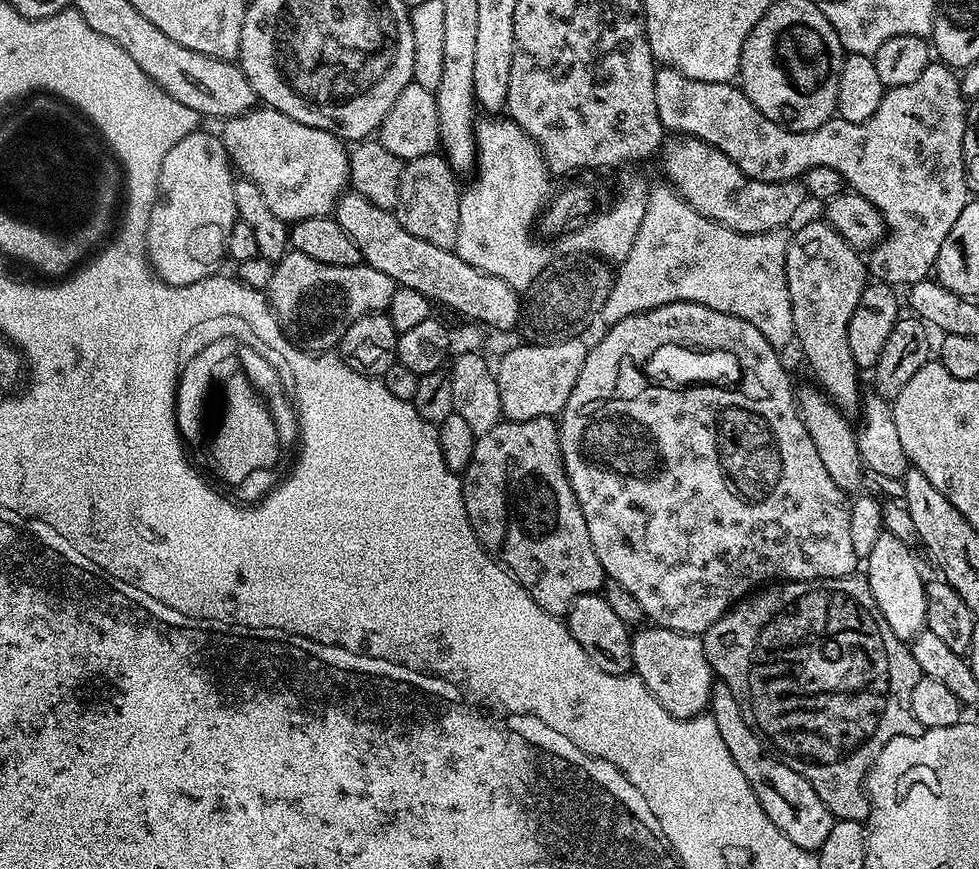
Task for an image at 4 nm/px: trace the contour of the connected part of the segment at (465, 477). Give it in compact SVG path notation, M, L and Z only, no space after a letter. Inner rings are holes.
M553 417L530 418L529 420L509 420L494 425L486 434L476 438L474 454L470 458L470 466L462 473L462 503L466 506L466 514L470 518L470 526L474 530L477 540L482 542L486 551L496 557L510 575L546 610L551 616L560 618L580 595L599 593L605 587L606 577L602 562L598 562L598 554L594 554L594 542L590 542L590 530L586 530L586 518L582 518L582 506L578 506L578 498L570 486L570 478L564 469L562 446L560 445L560 426Z

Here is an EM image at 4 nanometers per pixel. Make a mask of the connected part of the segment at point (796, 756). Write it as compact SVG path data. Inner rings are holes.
M853 574L842 578L829 580L789 580L787 582L772 582L767 586L747 595L739 605L733 607L714 626L710 626L702 633L706 662L710 662L713 673L718 677L719 683L730 686L738 707L742 709L742 718L756 731L756 735L764 741L765 745L779 759L783 760L790 770L798 770L810 786L826 802L830 814L836 820L867 821L869 814L868 798L866 795L866 781L868 769L882 754L886 742L899 736L920 736L925 728L920 725L918 718L914 718L914 710L910 706L910 698L914 694L914 686L918 686L921 678L918 662L914 662L911 647L905 641L899 640L886 626L886 618L882 618L882 610L878 610L878 602L874 602L874 594L870 594L867 575Z

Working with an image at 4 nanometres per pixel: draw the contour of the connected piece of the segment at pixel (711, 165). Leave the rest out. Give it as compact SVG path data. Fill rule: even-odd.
M677 135L663 145L667 183L687 200L698 214L735 232L761 236L763 232L783 229L808 200L808 189L801 179L762 182L742 174L726 154L694 136Z

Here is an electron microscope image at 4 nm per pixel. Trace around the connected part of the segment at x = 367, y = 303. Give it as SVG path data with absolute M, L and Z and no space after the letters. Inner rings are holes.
M289 250L281 260L275 261L266 295L276 321L289 340L306 352L318 353L335 349L342 334L346 334L358 318L387 310L396 287L382 270L374 270L366 263L326 266L326 262Z

